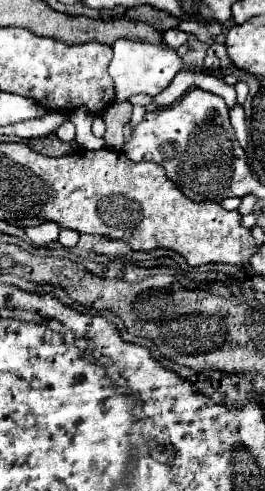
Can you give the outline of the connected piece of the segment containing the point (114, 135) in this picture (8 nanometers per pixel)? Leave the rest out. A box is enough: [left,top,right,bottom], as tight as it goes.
[104,101,133,151]

